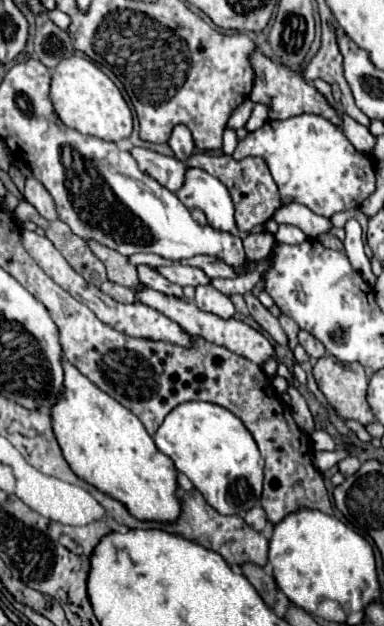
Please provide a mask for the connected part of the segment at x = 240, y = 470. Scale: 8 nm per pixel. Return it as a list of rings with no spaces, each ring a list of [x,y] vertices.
[[[186,402],[176,406],[154,434],[156,448],[170,456],[176,470],[184,472],[206,502],[220,514],[250,510],[262,494],[264,458],[246,430],[230,410],[210,402]]]

